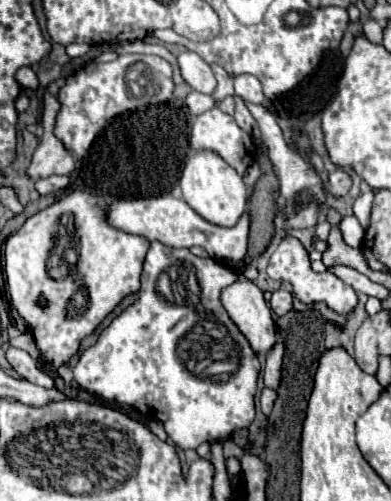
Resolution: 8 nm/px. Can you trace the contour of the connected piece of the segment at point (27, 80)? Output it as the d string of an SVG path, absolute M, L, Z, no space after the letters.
M21 67L19 71L17 71L17 82L22 84L24 87L36 89L39 87L39 79L37 79L37 75L33 73L33 69L29 69L29 67Z

